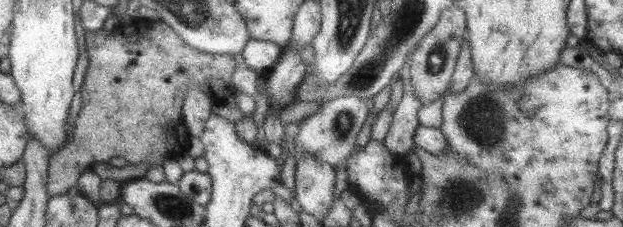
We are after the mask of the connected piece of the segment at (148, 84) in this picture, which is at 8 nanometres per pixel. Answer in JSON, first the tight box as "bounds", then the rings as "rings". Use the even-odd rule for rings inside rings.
{"bounds":[45,19,237,199],"rings":[[[137,19],[126,25],[117,25],[111,32],[102,29],[85,31],[84,42],[88,67],[80,89],[81,107],[74,122],[72,139],[49,156],[45,186],[45,193],[49,199],[66,194],[77,184],[79,175],[86,167],[92,167],[98,162],[107,162],[110,157],[123,157],[127,165],[136,165],[140,161],[158,163],[162,161],[162,157],[183,153],[187,149],[190,137],[187,129],[184,129],[184,123],[180,123],[183,119],[180,113],[186,88],[194,84],[218,102],[228,95],[226,87],[233,90],[232,72],[237,65],[232,56],[203,53],[190,48],[160,19]],[[178,123],[180,131],[170,128]]]}

